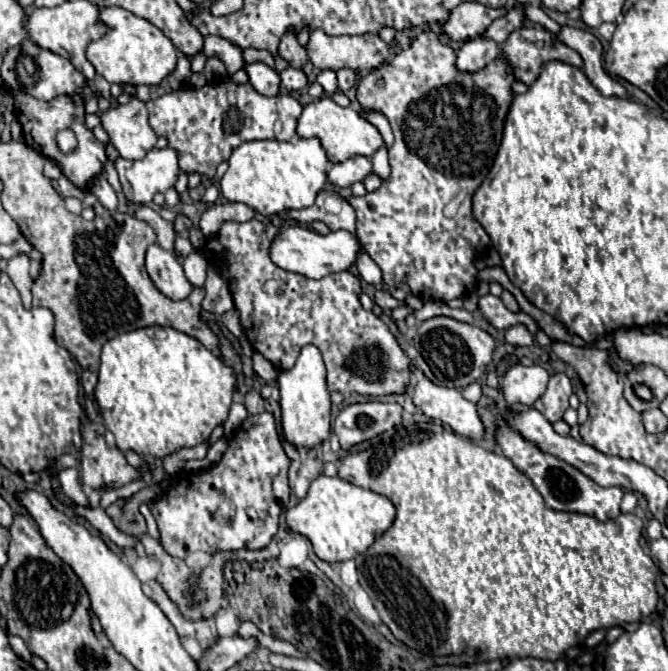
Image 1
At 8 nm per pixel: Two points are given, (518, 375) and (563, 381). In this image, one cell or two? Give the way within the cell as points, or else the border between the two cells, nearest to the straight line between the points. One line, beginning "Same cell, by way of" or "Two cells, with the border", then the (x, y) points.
Two cells, with the border (509, 405), (514, 403), (533, 405), (545, 393), (550, 376)

